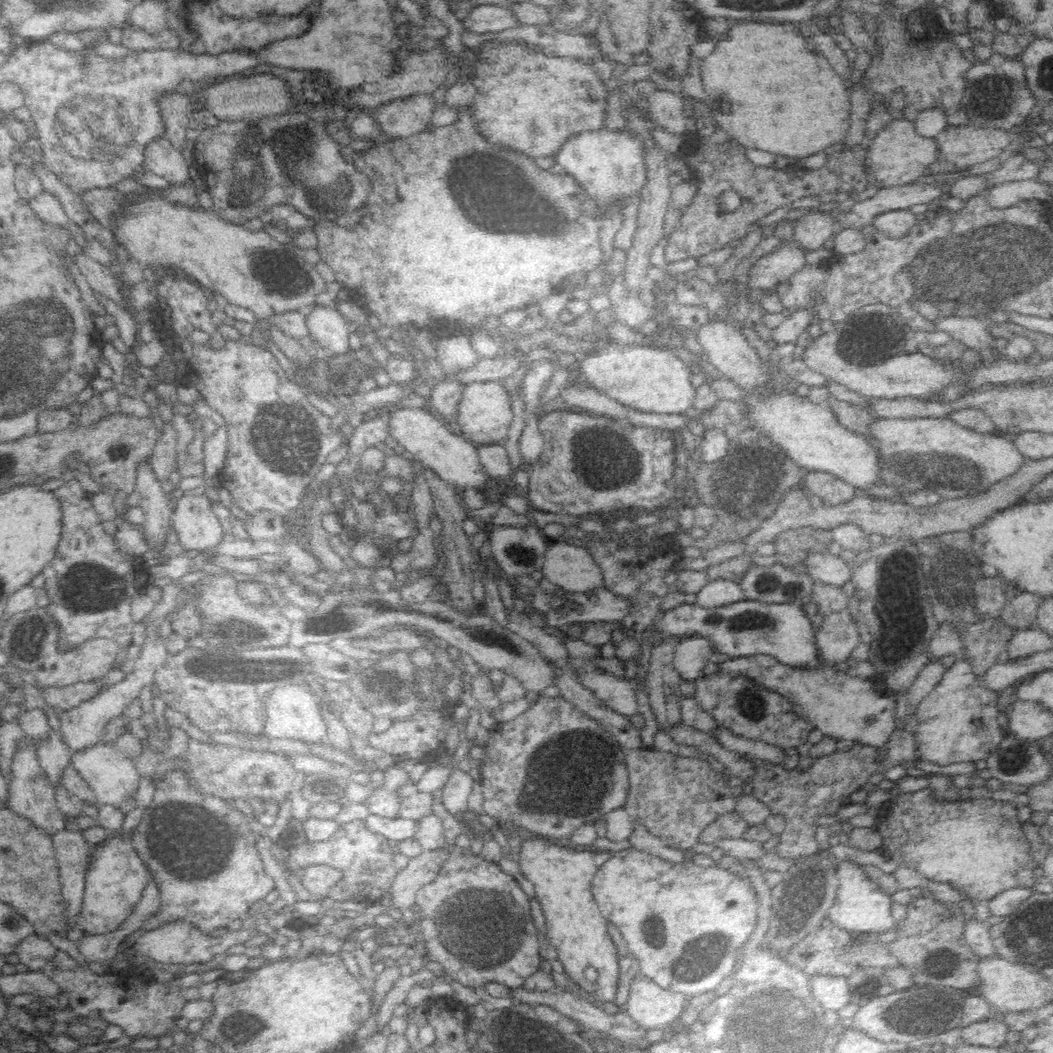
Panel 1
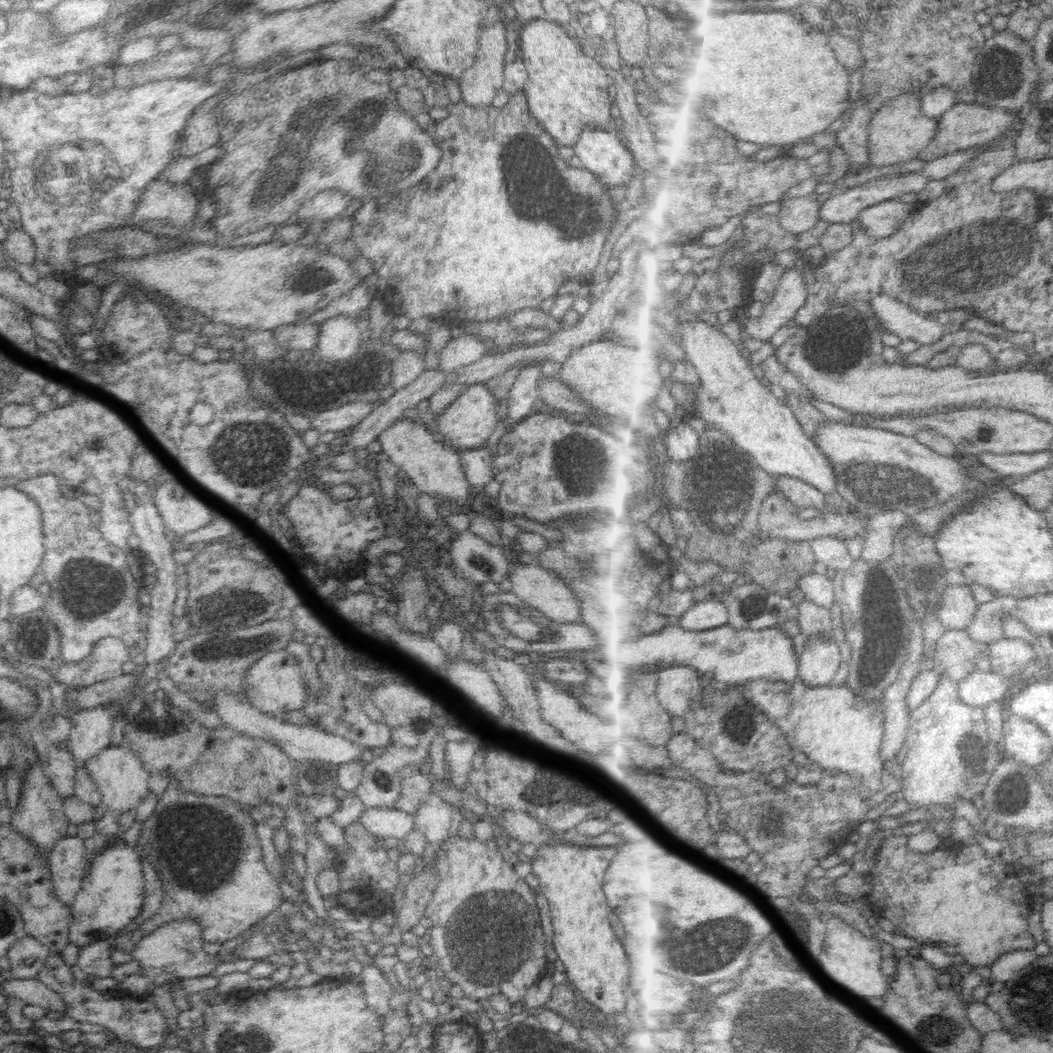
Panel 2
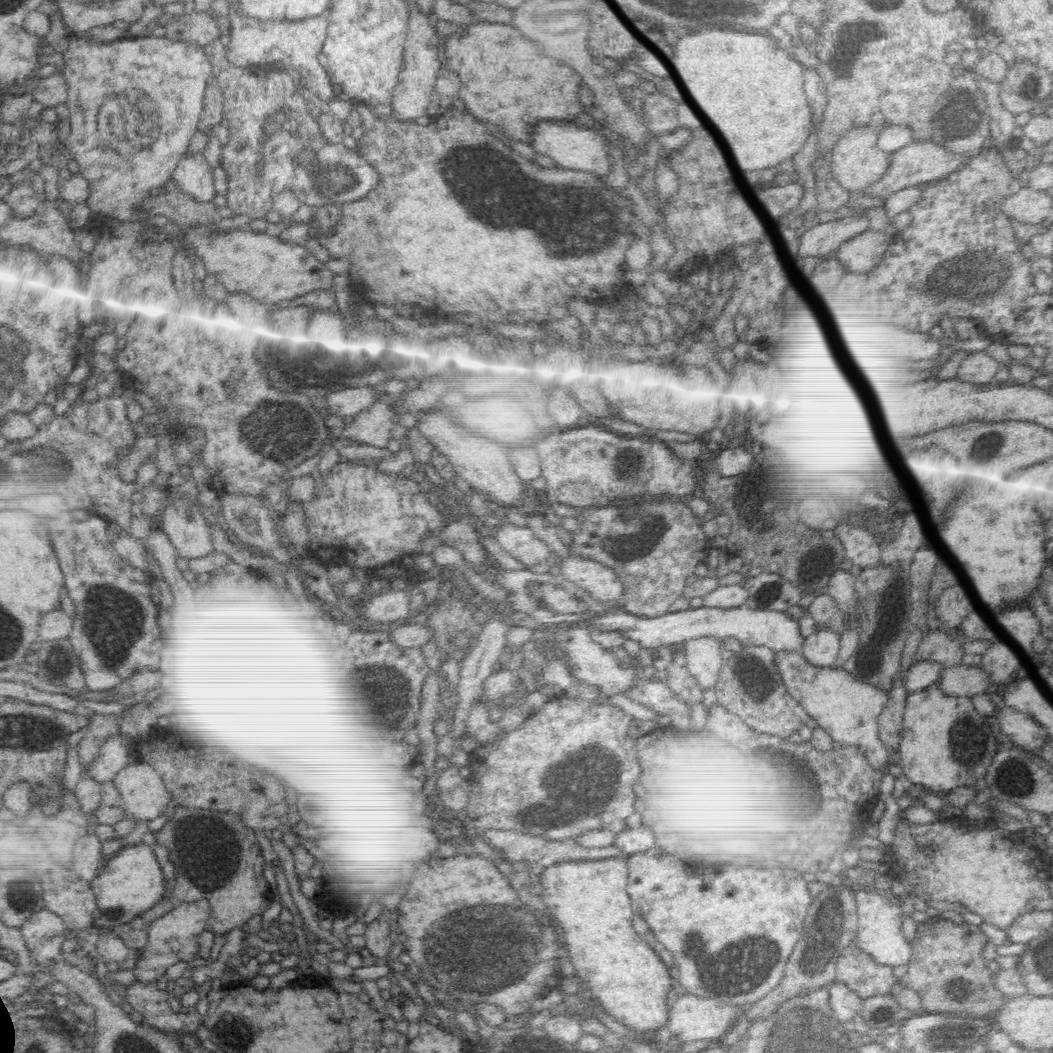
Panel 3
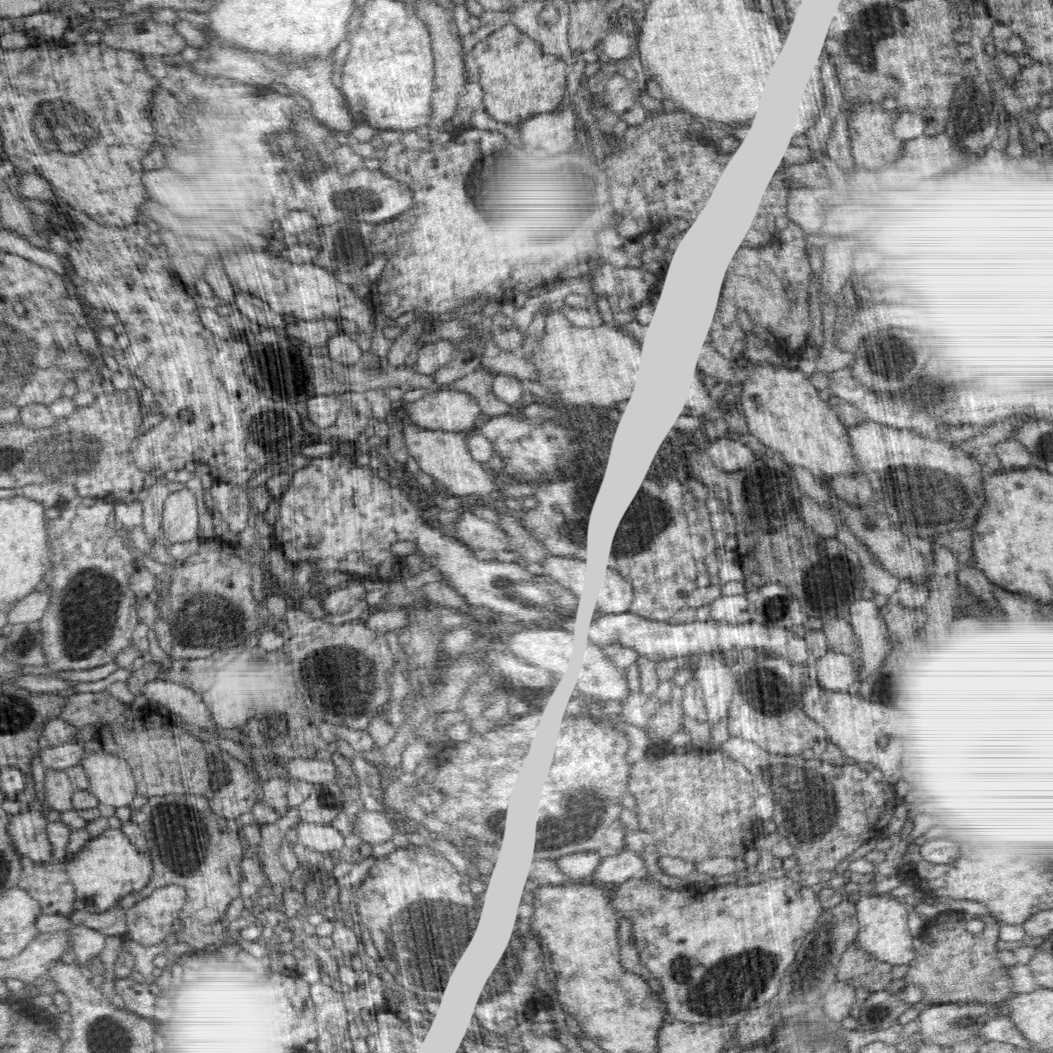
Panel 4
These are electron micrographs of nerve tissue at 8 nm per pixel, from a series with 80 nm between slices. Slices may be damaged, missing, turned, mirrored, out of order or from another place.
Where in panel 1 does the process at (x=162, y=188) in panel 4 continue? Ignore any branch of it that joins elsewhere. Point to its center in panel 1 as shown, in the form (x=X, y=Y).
(x=163, y=159)

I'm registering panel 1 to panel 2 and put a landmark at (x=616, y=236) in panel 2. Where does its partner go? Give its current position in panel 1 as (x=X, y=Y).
(x=622, y=236)

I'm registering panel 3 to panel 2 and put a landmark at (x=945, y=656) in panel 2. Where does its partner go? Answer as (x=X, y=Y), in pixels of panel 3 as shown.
(x=941, y=649)

